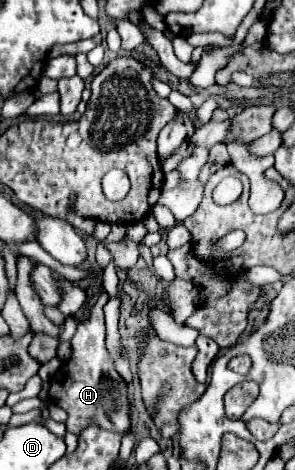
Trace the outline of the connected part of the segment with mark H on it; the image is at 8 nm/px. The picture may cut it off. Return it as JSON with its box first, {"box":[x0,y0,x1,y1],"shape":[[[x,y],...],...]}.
{"box":[49,291,129,435],"shape":[[[103,291],[99,301],[93,307],[91,319],[81,323],[77,319],[77,333],[71,341],[71,357],[61,365],[61,369],[51,377],[49,383],[49,399],[69,413],[67,431],[79,435],[85,427],[97,425],[109,431],[127,433],[129,431],[129,401],[127,401],[127,387],[119,373],[113,367],[113,361],[105,349],[105,319],[103,307],[109,295]]]}

